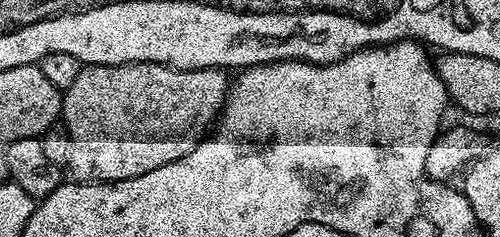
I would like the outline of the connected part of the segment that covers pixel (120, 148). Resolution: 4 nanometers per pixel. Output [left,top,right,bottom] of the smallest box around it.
[62,64,229,184]

